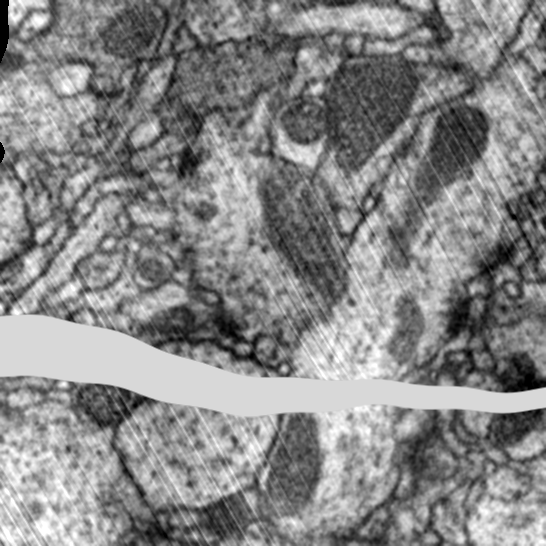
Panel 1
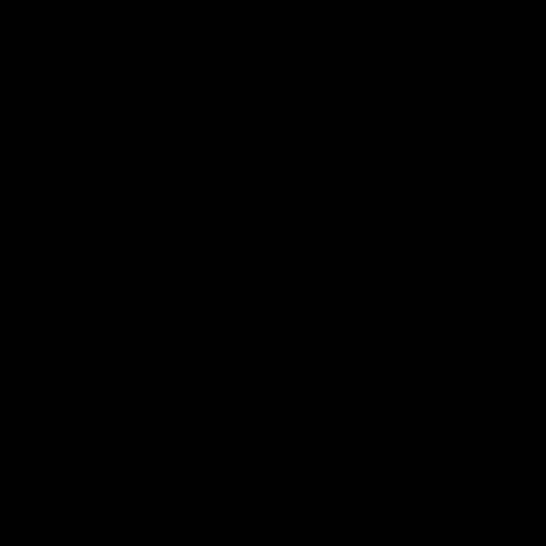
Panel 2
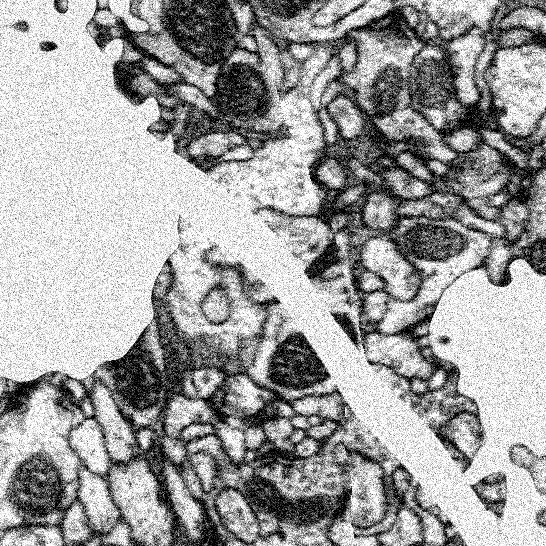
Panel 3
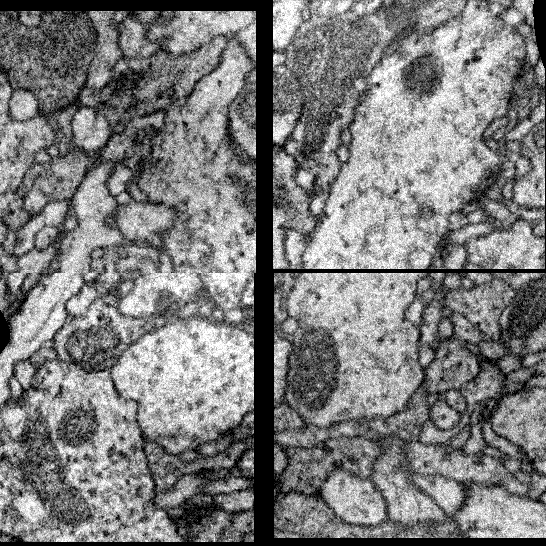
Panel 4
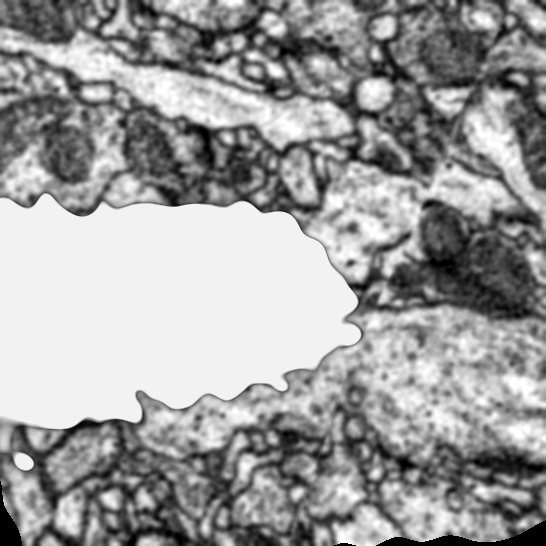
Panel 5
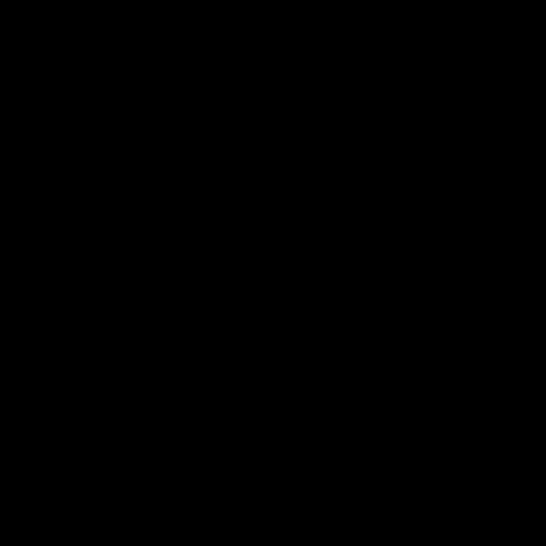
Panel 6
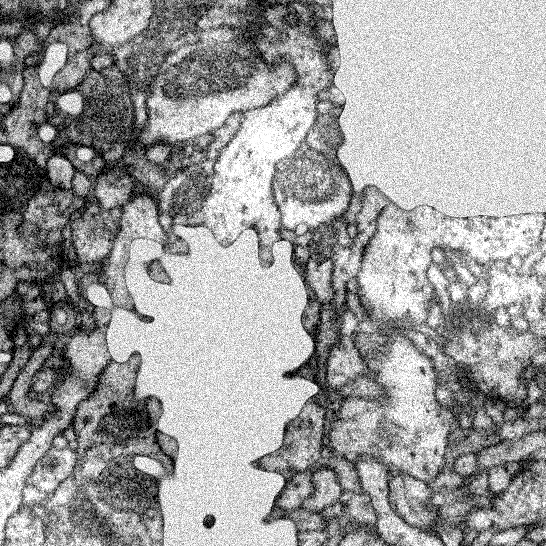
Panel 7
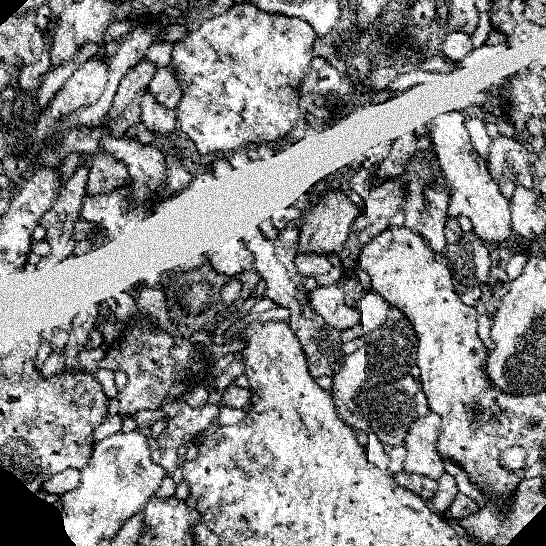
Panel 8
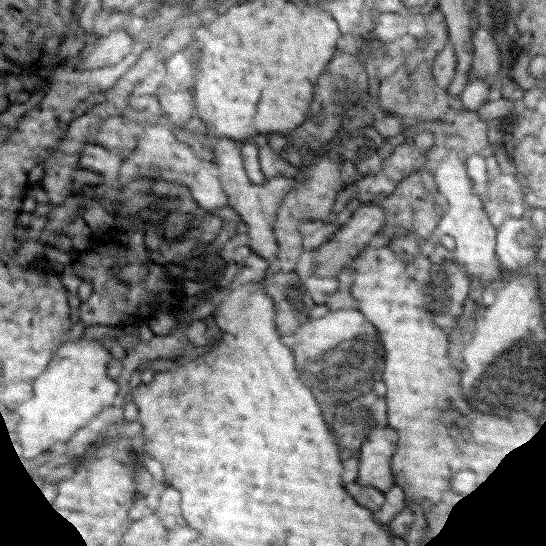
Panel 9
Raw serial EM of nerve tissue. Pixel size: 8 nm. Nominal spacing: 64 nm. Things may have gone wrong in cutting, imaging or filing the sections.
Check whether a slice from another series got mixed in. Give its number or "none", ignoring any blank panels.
3

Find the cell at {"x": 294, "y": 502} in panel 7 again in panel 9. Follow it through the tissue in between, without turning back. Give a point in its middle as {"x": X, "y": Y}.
{"x": 178, "y": 77}

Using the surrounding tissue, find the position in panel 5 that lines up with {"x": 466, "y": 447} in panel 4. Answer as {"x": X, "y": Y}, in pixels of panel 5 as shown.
{"x": 119, "y": 518}

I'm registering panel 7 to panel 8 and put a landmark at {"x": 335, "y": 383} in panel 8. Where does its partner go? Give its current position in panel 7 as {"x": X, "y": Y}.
{"x": 344, "y": 223}

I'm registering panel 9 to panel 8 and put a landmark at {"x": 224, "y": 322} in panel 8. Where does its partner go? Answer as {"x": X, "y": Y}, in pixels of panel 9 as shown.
{"x": 198, "y": 258}

